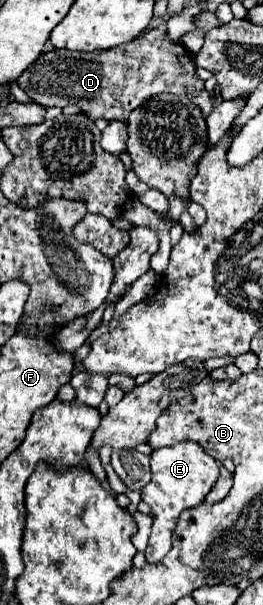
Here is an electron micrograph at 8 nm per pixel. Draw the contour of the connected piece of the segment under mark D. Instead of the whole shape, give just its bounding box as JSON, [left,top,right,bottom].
[18,24,205,122]

